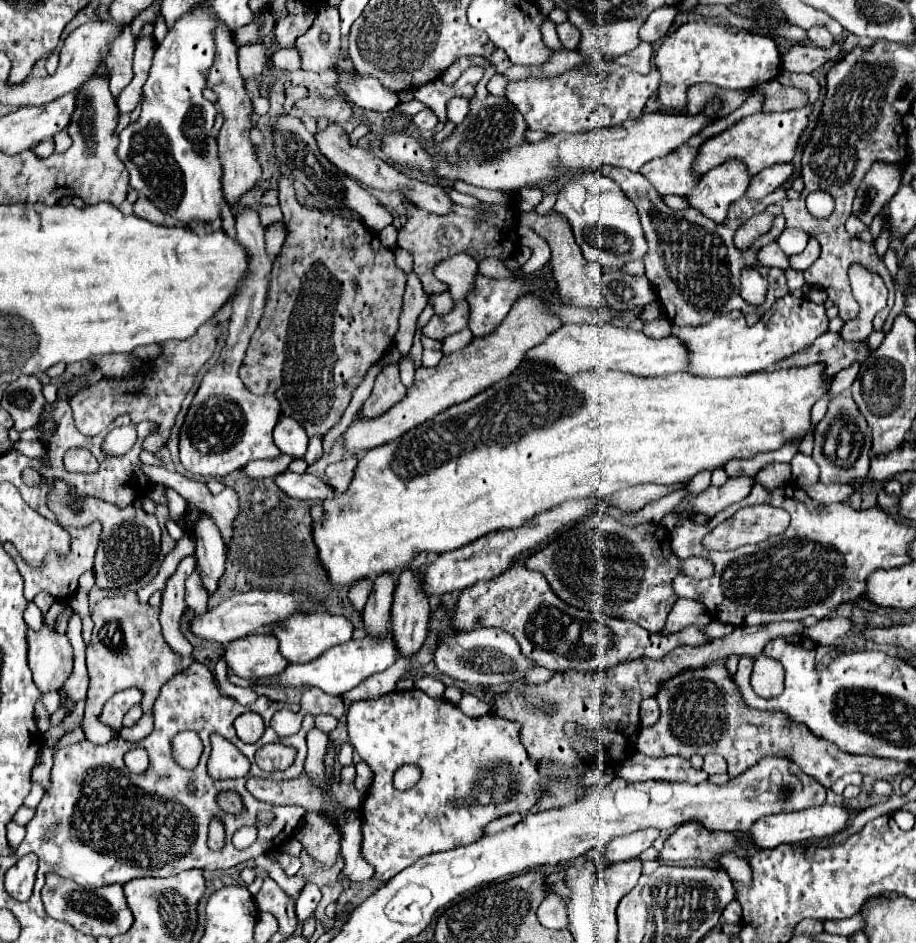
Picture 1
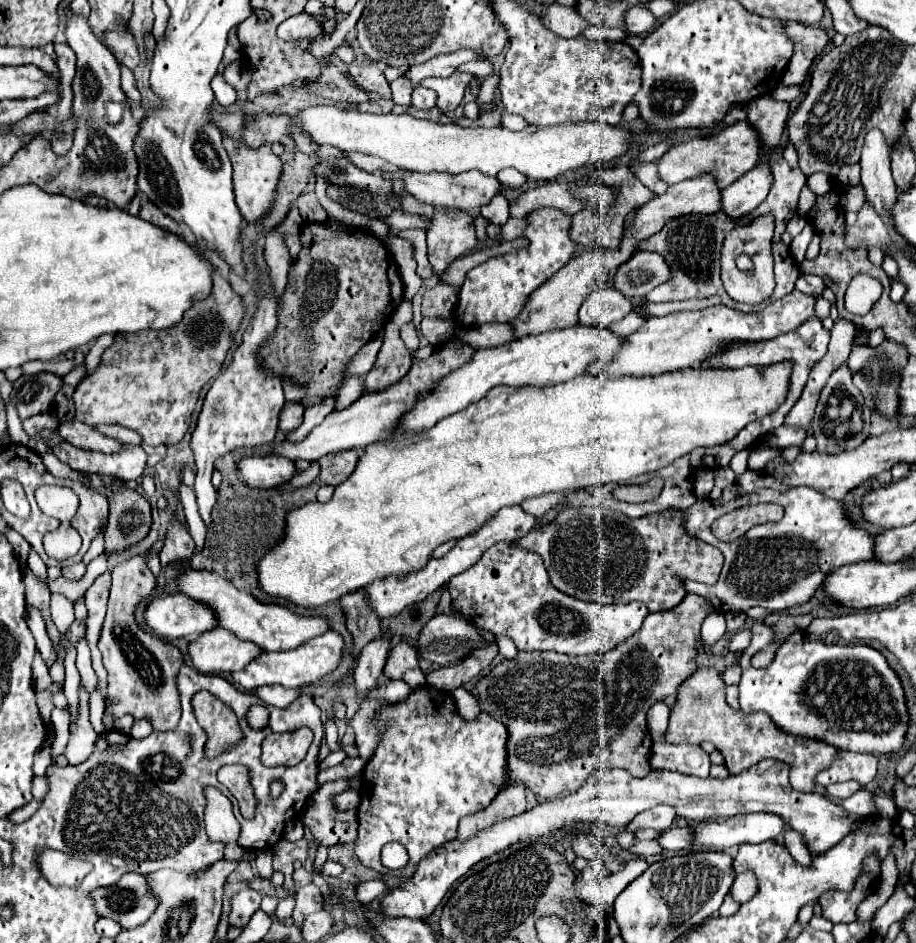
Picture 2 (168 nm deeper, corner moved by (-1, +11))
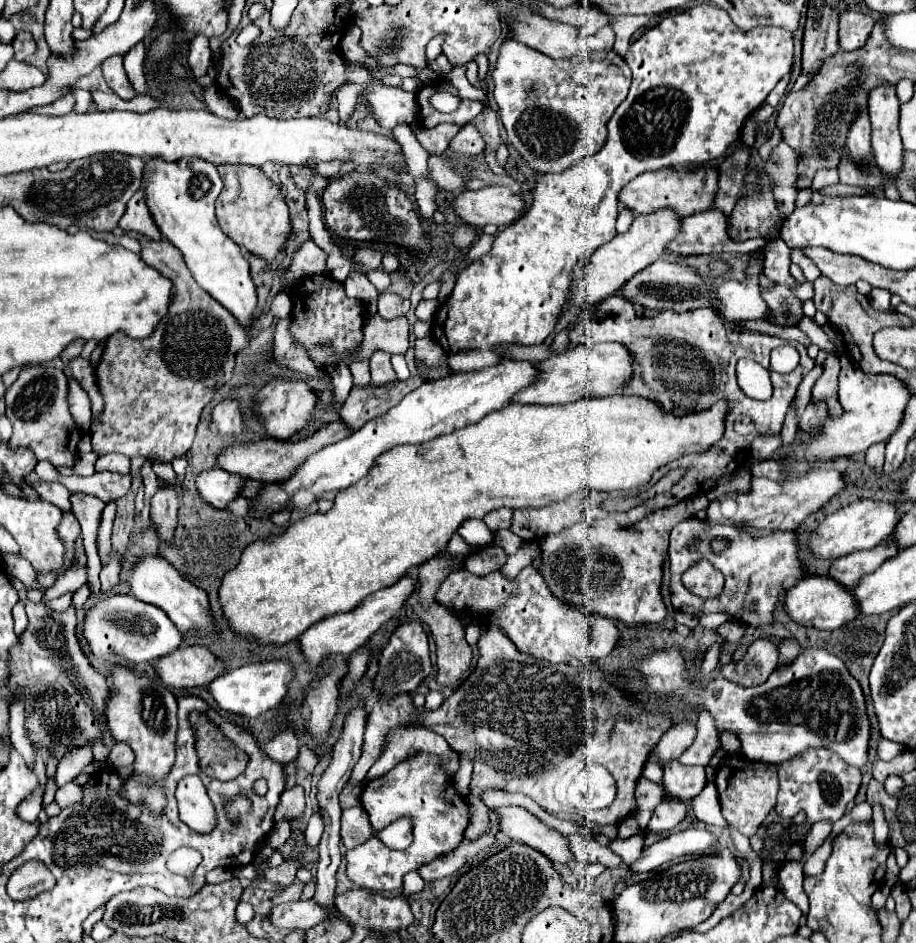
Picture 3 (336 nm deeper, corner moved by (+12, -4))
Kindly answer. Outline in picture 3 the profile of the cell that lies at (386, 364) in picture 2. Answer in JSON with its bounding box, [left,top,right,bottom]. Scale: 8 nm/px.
[369,351,397,387]

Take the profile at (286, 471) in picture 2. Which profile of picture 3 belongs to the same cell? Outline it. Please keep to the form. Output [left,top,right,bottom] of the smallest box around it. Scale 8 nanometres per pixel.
[197,469,247,509]

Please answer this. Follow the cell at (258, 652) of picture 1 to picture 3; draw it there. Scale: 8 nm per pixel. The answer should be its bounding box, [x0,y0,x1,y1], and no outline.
[157,645,223,689]

